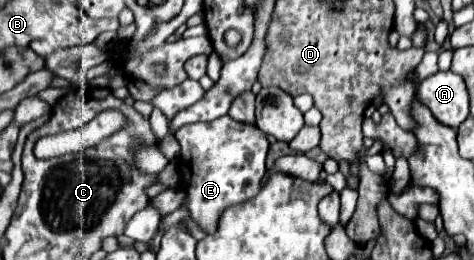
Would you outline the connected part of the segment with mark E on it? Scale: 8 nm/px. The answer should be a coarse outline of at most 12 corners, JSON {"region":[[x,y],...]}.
{"region":[[230,116],[176,130],[192,218],[260,192],[268,140]]}

